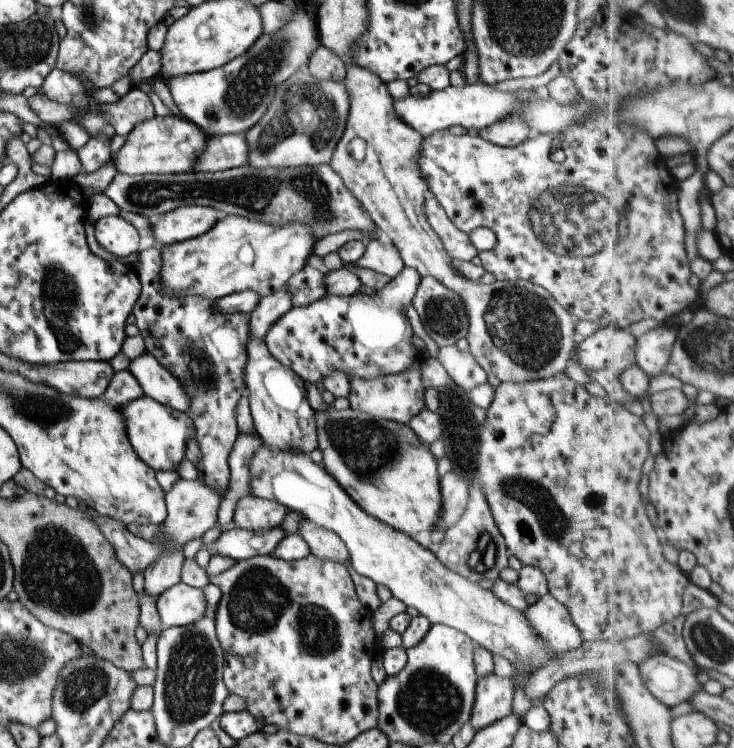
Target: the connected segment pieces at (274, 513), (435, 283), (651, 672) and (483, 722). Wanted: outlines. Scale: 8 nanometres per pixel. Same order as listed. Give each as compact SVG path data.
M248 495L240 498L234 508L231 526L246 530L268 530L279 527L288 508L277 500Z
M421 278L420 286L411 304L418 312L426 333L439 347L455 345L458 340L466 338L469 331L469 320L463 300L436 278Z
M664 653L653 655L638 666L648 689L668 707L689 702L696 693L704 691L696 676L700 669Z
M494 673L486 678L477 679L469 720L474 730L479 731L512 714L512 698L515 692L512 682L512 679L498 677Z

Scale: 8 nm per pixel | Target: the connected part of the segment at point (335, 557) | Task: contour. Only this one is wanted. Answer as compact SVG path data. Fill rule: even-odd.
M306 521L300 524L299 535L306 540L310 552L316 558L339 562L343 565L347 564L347 561L350 562L351 557L346 545L336 532Z

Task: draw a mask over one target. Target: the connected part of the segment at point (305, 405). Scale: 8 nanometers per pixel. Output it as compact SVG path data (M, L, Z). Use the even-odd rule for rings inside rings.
M248 338L244 384L249 398L249 409L255 432L272 450L298 450L309 454L318 449L318 437L314 411L306 396L304 381L290 368L278 362L268 350L264 340Z

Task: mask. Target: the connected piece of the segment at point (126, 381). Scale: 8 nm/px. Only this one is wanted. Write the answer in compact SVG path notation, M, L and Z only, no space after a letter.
M125 369L113 374L102 398L106 399L112 408L120 409L144 395L144 390L138 384L136 376L130 370Z

